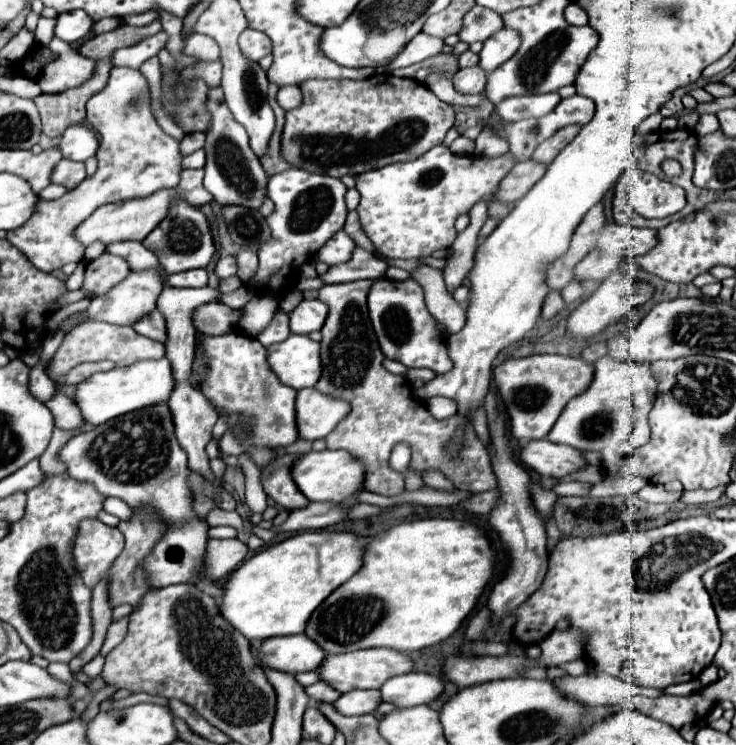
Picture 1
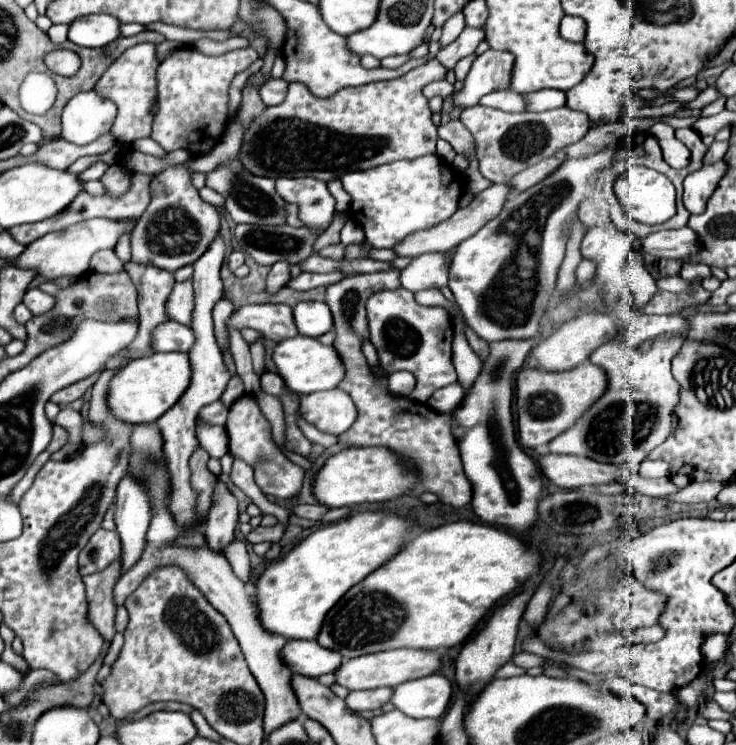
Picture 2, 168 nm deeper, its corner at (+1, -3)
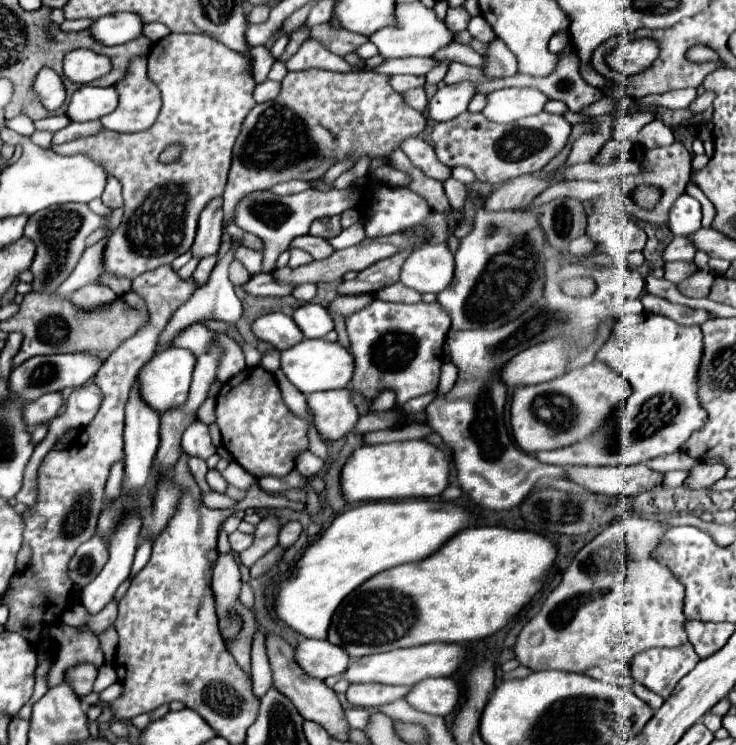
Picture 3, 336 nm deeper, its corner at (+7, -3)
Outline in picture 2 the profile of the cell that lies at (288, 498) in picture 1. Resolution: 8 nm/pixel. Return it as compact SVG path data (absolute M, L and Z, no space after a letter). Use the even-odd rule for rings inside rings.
M245 394L231 406L225 430L229 436L229 452L235 458L241 458L249 466L253 466L255 482L263 494L273 496L273 498L281 498L281 500L291 500L291 498L299 496L299 492L303 488L305 470L301 466L293 464L291 460L287 460L285 454L277 448L277 444L271 438L271 426L265 420L265 416L261 414L261 410L255 402L255 396Z

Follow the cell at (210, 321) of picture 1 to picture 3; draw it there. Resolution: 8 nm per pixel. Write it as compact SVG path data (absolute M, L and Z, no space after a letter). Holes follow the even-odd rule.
M273 312L257 318L253 324L253 332L255 336L259 336L259 340L271 344L277 350L287 350L305 338L299 326L295 324L295 320L281 312Z

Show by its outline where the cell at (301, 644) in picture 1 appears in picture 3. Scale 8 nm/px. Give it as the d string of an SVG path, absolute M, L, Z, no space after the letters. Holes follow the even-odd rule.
M329 640L299 642L295 648L295 658L309 676L319 680L325 680L329 676L341 676L351 662L349 654Z

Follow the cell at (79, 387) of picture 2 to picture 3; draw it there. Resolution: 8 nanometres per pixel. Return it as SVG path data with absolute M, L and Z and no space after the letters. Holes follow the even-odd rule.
M43 394L33 402L23 404L23 420L25 426L31 430L37 424L49 424L61 408L61 394Z

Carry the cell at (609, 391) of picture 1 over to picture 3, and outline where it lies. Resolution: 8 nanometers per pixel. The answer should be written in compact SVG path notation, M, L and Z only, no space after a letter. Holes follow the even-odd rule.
M645 314L635 326L617 324L609 340L597 350L595 358L627 376L633 386L633 394L589 440L553 452L537 452L537 460L563 468L619 466L641 464L663 454L677 452L689 436L707 422L707 412L697 396L701 356L703 334L699 326L679 326L671 318L659 314Z

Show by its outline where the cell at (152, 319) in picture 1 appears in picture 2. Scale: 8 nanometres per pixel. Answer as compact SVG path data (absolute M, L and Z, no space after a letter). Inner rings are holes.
M167 320L159 324L151 332L151 350L153 352L189 352L193 344L193 332L189 326L183 326L179 322Z

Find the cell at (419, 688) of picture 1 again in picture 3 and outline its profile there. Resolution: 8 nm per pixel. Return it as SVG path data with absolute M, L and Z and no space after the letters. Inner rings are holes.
M427 678L415 684L405 700L419 712L447 716L457 708L461 688L453 678Z

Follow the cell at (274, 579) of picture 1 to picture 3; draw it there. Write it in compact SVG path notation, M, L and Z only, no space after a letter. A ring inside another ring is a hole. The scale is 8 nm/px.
M441 498L353 506L331 522L321 538L305 550L295 574L281 582L275 602L277 616L307 638L327 638L335 610L365 580L393 566L425 560L471 524L475 524L475 516L469 510Z

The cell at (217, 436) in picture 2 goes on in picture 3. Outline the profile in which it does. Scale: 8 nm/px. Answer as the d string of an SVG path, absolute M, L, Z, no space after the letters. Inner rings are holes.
M167 348L159 354L155 354L141 370L139 370L139 388L141 388L141 396L143 400L157 412L165 412L171 410L175 406L181 406L187 400L189 394L189 386L191 386L191 376L193 376L193 368L195 368L195 356L191 350L185 348Z

